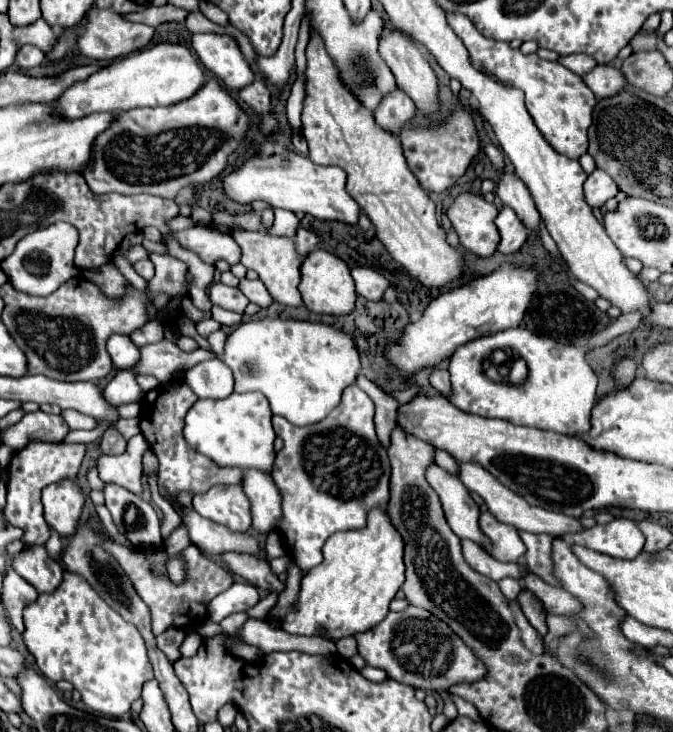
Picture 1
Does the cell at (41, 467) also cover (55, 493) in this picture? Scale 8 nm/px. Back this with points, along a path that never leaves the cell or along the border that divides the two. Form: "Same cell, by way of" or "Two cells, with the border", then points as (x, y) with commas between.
Two cells, with the border (48, 525), (43, 513), (42, 490), (50, 484), (57, 484), (60, 480), (77, 478)

